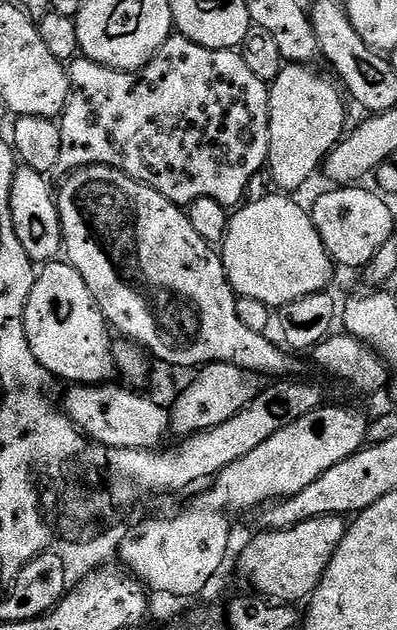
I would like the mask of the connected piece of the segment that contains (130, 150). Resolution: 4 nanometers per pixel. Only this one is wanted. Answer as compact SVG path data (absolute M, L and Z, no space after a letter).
M174 33L138 71L117 71L91 59L75 57L69 60L68 74L70 76L70 96L66 102L66 110L62 112L58 123L60 129L59 172L69 173L92 165L115 167L117 171L123 171L137 183L143 183L156 189L173 203L189 205L200 197L212 197L212 201L220 201L226 208L234 209L247 198L246 190L249 189L250 182L257 177L258 170L261 167L263 170L267 166L270 158L270 114L268 113L270 88L266 81L260 80L255 73L252 73L252 70L248 69L246 60L237 50L213 51L204 45L196 45L196 41L192 41L188 37Z

